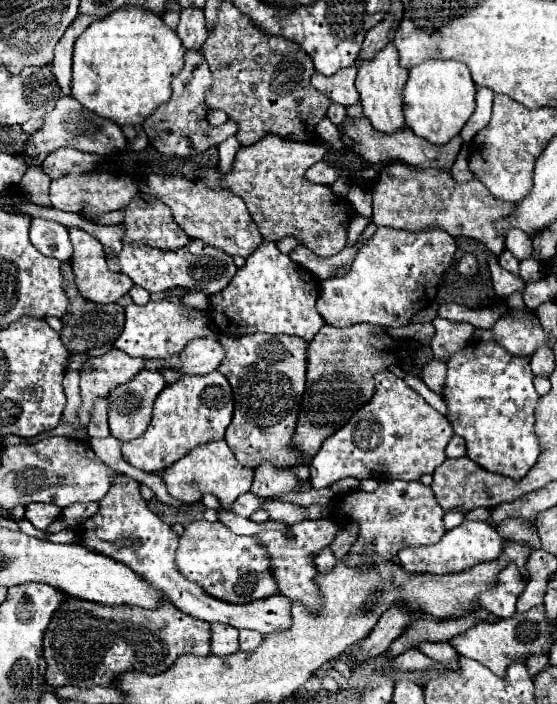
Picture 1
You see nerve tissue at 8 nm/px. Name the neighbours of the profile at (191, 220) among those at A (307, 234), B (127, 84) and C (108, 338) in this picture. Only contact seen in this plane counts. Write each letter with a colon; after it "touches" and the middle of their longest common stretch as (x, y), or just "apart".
A: touches (241, 199)
B: apart
C: apart

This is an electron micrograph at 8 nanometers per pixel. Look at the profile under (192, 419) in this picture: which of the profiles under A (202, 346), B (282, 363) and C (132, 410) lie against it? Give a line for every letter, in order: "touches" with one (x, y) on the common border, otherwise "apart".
A: touches (199, 374)
B: touches (232, 400)
C: touches (150, 419)

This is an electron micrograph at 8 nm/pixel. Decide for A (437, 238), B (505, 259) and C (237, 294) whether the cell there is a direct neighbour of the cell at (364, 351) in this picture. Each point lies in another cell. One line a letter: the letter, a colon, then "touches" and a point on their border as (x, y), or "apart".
A: touches (350, 325)
B: apart
C: touches (317, 332)

